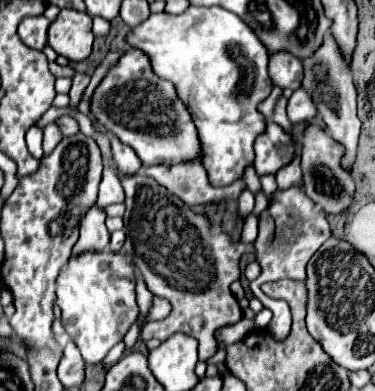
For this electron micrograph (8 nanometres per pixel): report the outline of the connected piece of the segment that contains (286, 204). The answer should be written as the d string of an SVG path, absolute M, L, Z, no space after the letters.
M295 185L289 189L277 189L271 195L269 207L259 217L259 235L255 239L255 261L261 265L261 275L251 281L253 295L263 303L263 307L273 311L273 319L267 327L269 335L275 339L287 339L291 331L291 311L285 301L277 301L267 297L259 285L265 281L277 281L277 279L305 279L305 265L313 257L313 253L331 237L329 223L323 213L315 211L315 203L305 195L305 191Z

